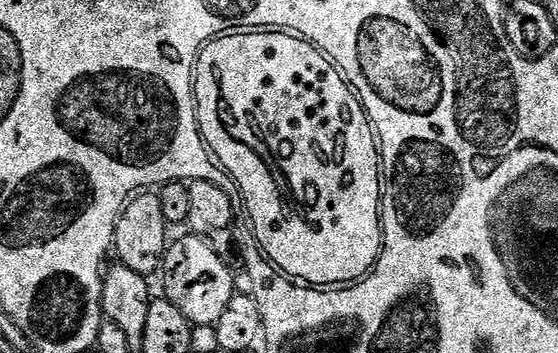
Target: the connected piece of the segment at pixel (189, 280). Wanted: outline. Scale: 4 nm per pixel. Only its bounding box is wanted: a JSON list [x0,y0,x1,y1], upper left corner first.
[162,234,236,326]

